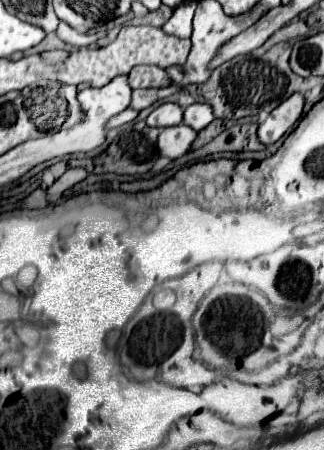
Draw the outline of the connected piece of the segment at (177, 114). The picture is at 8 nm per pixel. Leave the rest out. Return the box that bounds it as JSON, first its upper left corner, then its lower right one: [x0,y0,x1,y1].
[146,103,182,127]

